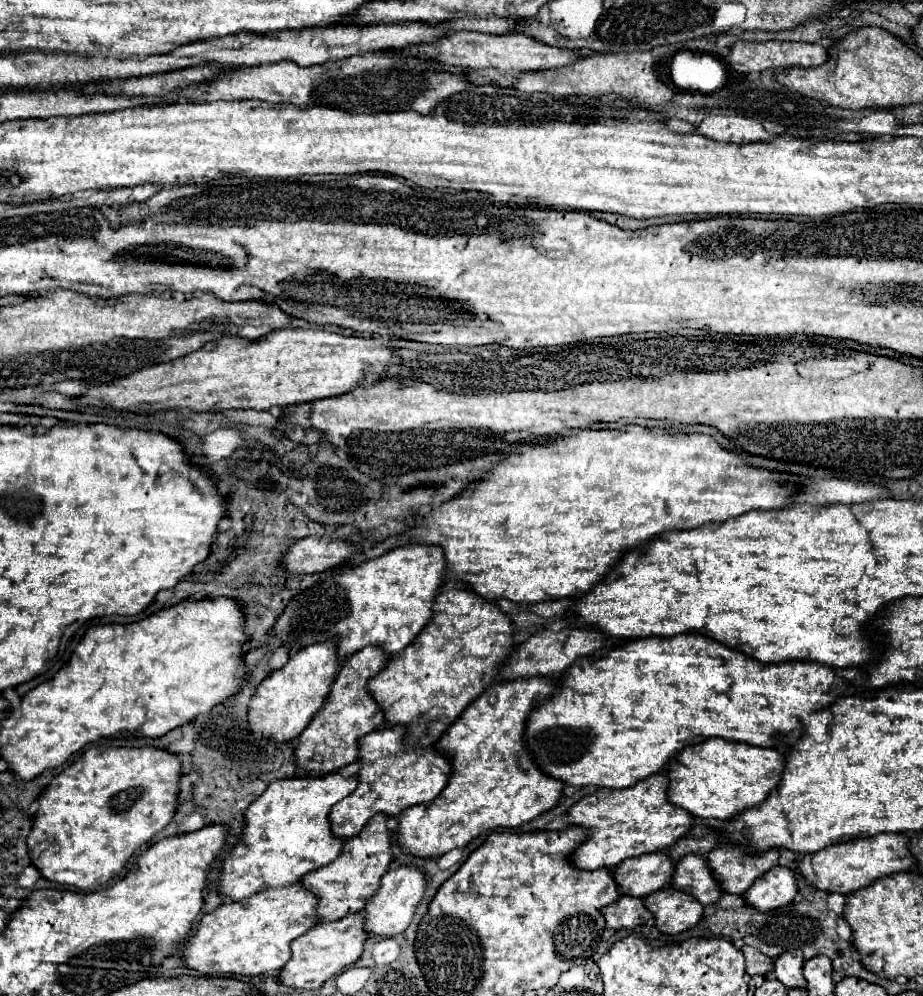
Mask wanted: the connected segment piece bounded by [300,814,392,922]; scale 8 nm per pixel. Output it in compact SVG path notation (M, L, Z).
M376 814L360 834L344 840L342 852L332 864L312 870L300 880L300 884L304 884L304 888L308 888L318 898L316 906L318 922L334 922L348 914L364 910L368 896L376 892L376 888L380 886L380 878L384 876L384 872L392 862L390 830L386 828L386 820L388 820L386 816Z

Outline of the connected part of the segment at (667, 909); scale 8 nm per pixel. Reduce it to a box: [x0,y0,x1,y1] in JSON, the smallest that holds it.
[644,886,702,934]

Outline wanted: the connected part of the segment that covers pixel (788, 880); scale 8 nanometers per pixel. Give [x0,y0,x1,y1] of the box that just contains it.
[744,866,798,912]

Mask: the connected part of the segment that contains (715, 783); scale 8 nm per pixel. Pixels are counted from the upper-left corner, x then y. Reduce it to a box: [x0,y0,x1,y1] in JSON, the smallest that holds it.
[666,738,784,820]

